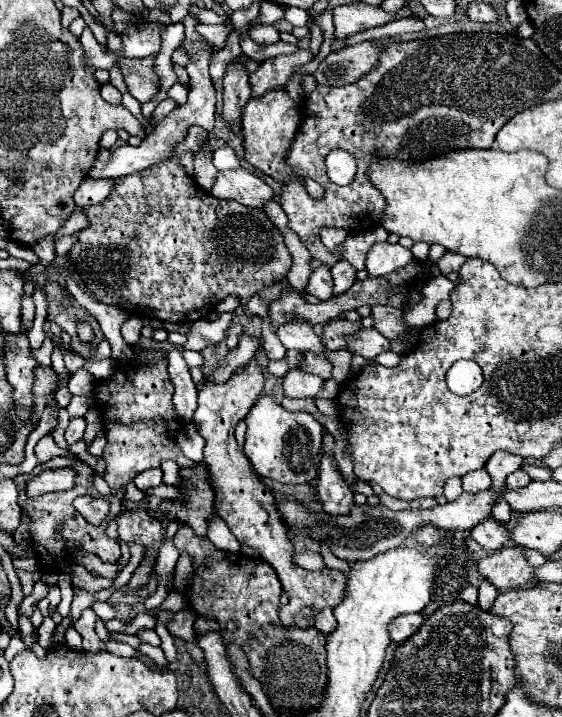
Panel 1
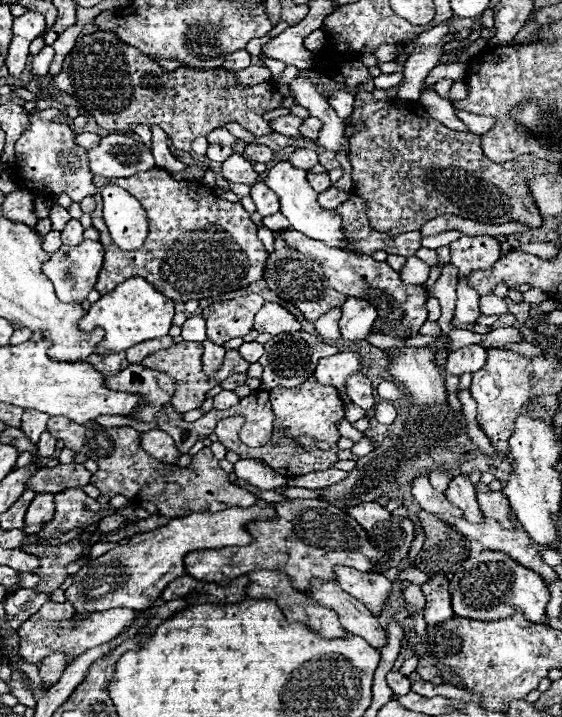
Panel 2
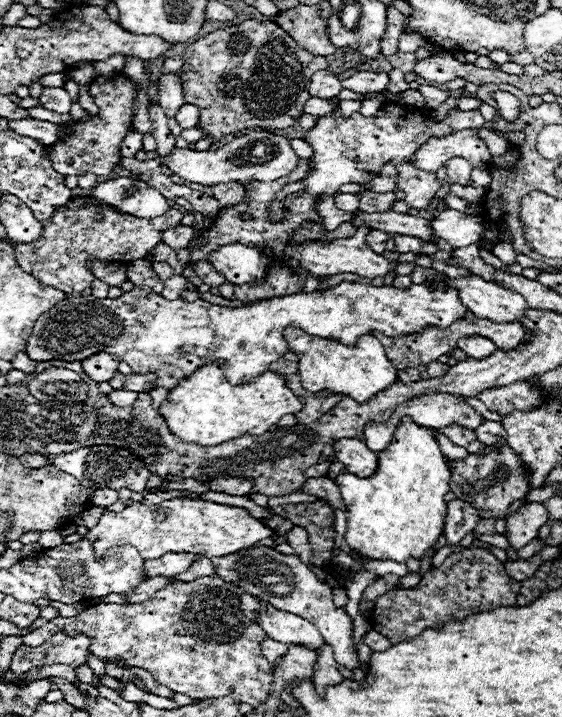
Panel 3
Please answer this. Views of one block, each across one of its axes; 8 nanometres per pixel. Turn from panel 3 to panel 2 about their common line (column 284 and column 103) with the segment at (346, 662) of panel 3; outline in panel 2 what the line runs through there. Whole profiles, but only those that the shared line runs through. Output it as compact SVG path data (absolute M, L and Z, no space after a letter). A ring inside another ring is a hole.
M258 500L250 508L228 508L216 514L190 514L184 518L174 518L166 526L156 530L134 534L128 544L116 546L100 558L94 558L86 564L74 578L74 584L66 590L66 600L72 602L78 614L82 612L104 612L110 608L130 608L146 610L156 604L162 590L184 576L184 556L192 550L214 550L226 546L246 546L252 542L252 536L244 530L244 524L250 520L272 518L274 510L268 502Z

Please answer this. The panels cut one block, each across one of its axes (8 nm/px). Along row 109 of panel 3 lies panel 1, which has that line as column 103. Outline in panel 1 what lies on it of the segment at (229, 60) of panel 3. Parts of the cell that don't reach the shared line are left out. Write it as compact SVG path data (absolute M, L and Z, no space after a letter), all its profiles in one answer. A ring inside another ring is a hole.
M190 126L186 138L174 146L172 160L118 178L114 190L100 204L84 208L88 226L74 232L76 244L70 248L68 258L96 302L112 304L128 314L138 312L140 316L162 322L192 324L214 312L216 304L226 296L238 296L244 306L254 294L280 282L288 274L292 256L280 230L262 210L248 208L236 200L218 200L188 178L186 168L180 164L180 156L184 152L198 152L206 138L208 132L204 128Z

